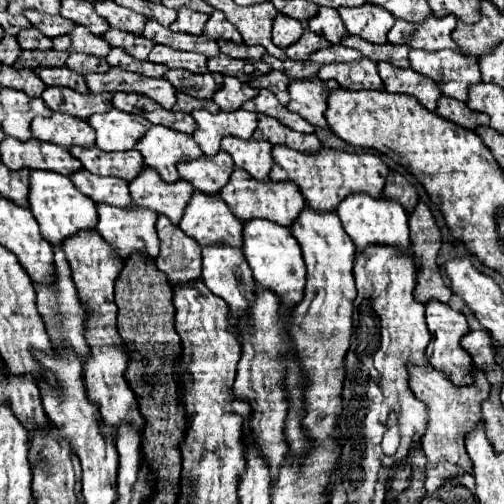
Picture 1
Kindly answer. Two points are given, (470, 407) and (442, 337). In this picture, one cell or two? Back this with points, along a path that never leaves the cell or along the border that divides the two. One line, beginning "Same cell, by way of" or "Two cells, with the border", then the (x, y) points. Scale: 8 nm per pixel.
Two cells, with the border (428, 364), (436, 371), (445, 373), (448, 379), (457, 386), (473, 385), (475, 381), (473, 372), (475, 370)

